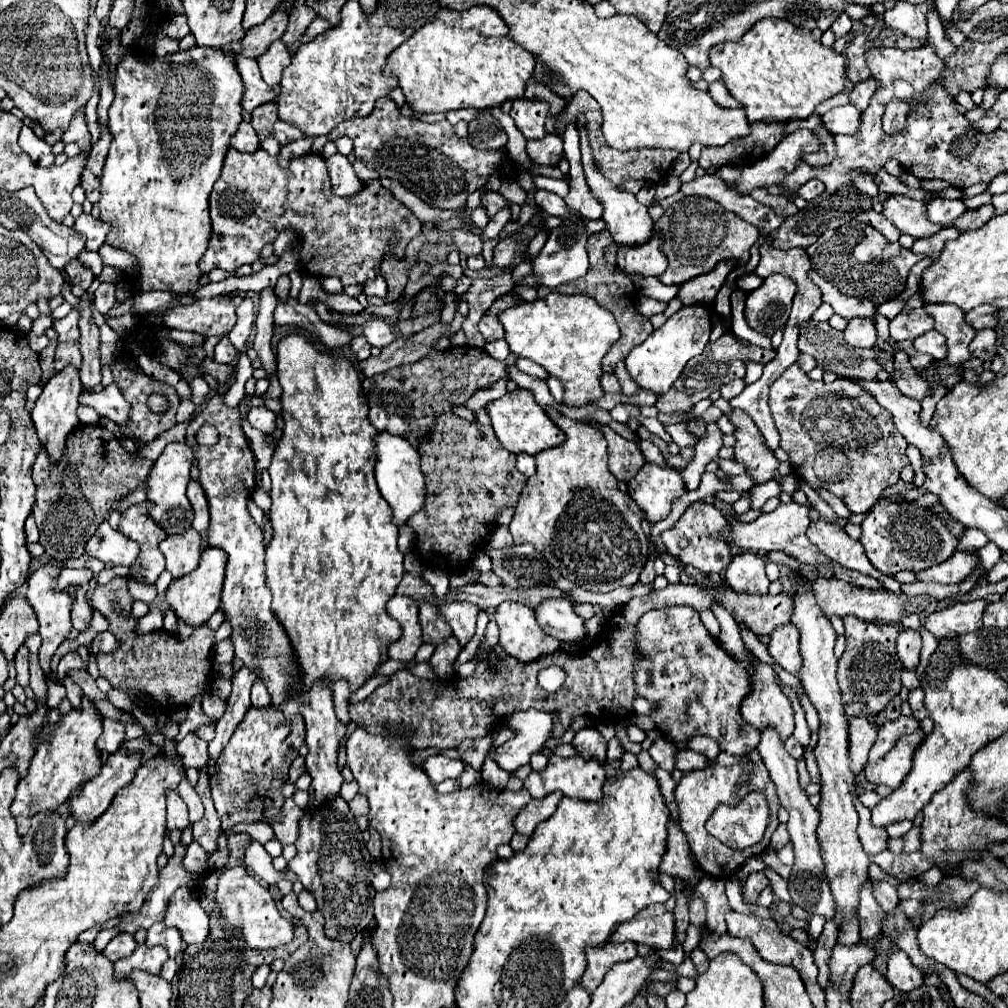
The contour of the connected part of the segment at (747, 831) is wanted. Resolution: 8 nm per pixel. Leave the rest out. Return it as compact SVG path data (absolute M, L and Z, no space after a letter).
M751 791L737 805L717 805L707 831L731 849L745 849L761 841L769 825L769 803L763 793Z

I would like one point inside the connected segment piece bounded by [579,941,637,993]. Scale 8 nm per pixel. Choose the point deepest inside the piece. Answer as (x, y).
(599, 959)

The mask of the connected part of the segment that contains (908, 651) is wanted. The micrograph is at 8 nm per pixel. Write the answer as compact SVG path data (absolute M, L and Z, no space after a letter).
M913 629L901 631L897 639L897 655L903 663L903 669L913 671L919 663L919 653L921 653L921 635Z

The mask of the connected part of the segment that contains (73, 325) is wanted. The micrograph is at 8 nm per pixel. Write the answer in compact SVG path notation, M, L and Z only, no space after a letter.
M71 309L67 317L63 319L55 319L53 321L53 329L59 335L59 341L77 341L79 339L79 329L77 329L77 309Z

